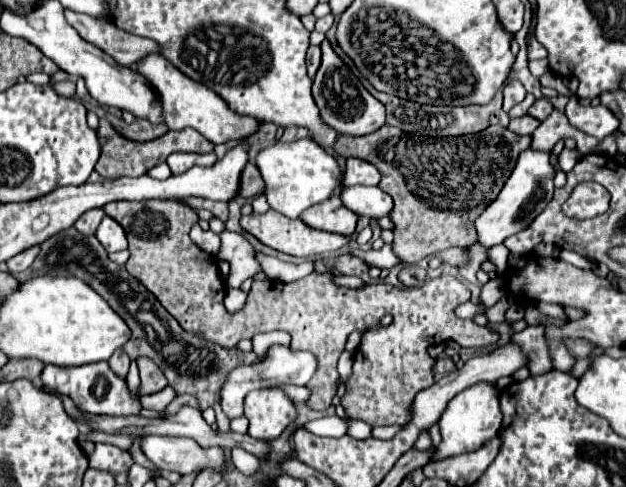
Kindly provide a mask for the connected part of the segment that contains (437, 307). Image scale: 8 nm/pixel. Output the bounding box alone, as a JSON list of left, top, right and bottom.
[105,202,499,426]

